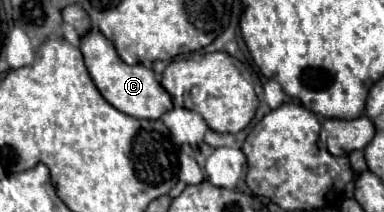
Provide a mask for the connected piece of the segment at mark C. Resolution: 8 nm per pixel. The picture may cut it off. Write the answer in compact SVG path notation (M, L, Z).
M92 29L88 35L82 37L80 49L84 53L84 61L86 61L88 73L92 75L98 91L118 111L122 111L122 113L126 113L130 117L136 117L136 119L156 121L156 119L160 119L164 113L168 113L174 107L172 97L156 81L154 71L148 69L148 67L144 67L144 65L126 65L118 57L114 45L98 29Z

